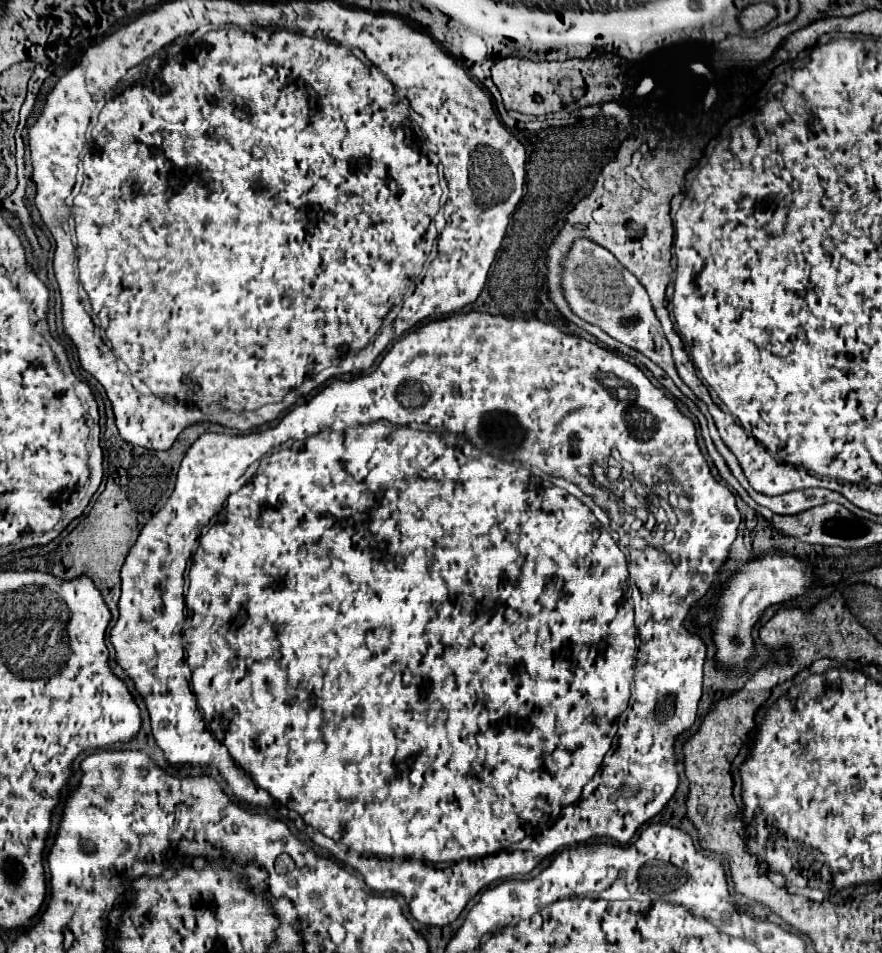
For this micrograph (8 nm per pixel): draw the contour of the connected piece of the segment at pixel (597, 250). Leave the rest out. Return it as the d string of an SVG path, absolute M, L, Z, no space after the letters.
M575 240L575 244L569 250L569 256L563 262L563 288L565 298L571 306L571 310L583 318L585 322L599 326L603 332L607 332L611 338L619 340L621 344L639 350L649 360L653 360L657 366L665 370L665 374L675 382L675 386L691 398L703 414L707 414L707 406L693 396L693 392L683 384L683 380L677 376L677 370L673 366L671 358L671 346L663 334L661 322L657 320L649 296L645 288L639 284L639 280L603 246L591 242L591 240Z

